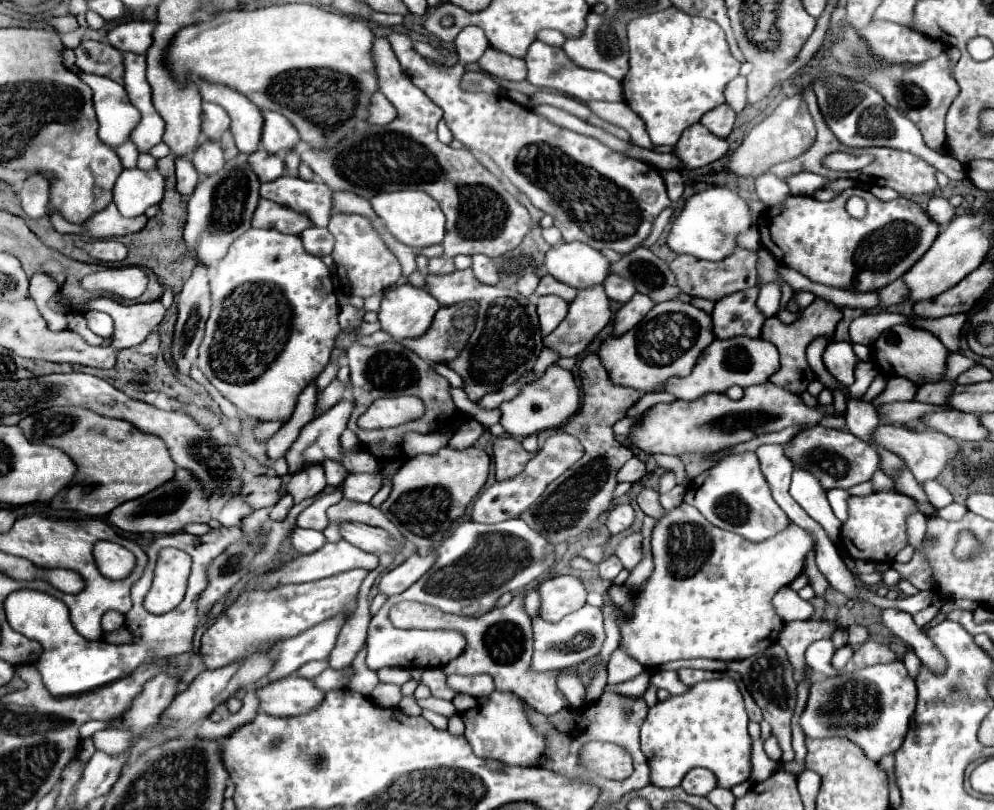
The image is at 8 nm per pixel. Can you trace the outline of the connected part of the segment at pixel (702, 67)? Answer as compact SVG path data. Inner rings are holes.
M675 7L637 17L629 23L629 73L623 79L625 103L643 119L653 145L675 145L681 133L699 123L699 119L725 103L723 91L731 79L739 75L741 63L731 55L723 29L701 17L691 17Z

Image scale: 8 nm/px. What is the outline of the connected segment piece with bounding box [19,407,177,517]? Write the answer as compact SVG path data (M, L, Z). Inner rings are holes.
M49 407L41 419L29 415L19 425L29 441L59 447L77 461L77 481L51 501L53 509L77 511L83 517L105 517L117 505L143 497L175 477L177 465L163 439L139 431L129 421L101 417L85 407Z

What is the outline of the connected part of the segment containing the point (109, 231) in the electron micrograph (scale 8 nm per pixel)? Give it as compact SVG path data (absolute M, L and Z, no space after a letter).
M109 203L101 213L91 215L85 223L83 229L87 231L85 235L91 239L107 239L107 237L121 237L121 235L129 235L129 233L137 233L145 227L147 217L139 215L139 217L123 217L119 213L119 209L115 207L115 203Z

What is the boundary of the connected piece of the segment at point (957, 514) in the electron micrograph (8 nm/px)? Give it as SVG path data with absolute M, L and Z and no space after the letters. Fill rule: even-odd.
M951 503L945 509L937 511L937 515L947 521L959 521L965 513L967 513L967 507L963 507L959 503Z

